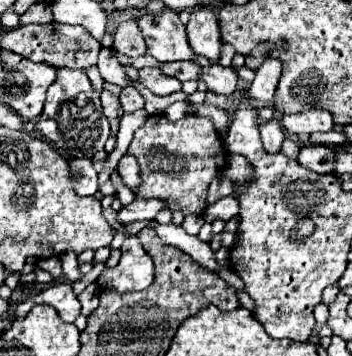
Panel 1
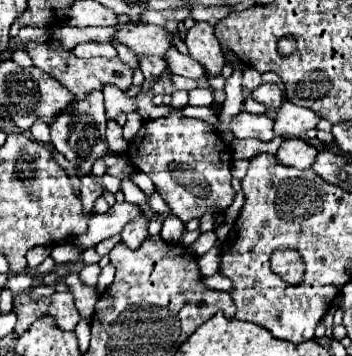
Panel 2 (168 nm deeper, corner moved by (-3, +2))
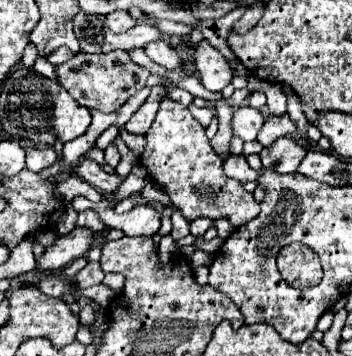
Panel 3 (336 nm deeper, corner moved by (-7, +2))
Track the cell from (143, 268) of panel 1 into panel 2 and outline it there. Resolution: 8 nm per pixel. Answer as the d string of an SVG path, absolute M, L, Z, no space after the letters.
M140 216L132 222L128 222L122 230L122 244L126 244L130 250L140 248L142 240L148 236L148 218Z

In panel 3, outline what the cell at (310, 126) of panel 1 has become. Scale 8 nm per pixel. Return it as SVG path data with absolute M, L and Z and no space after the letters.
M268 116L264 120L264 128L260 130L260 136L256 138L262 146L270 146L276 138L288 136L296 132L296 124L290 120L290 116Z

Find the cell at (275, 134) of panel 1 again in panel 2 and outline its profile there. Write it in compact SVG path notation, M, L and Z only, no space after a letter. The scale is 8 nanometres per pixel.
M240 112L230 120L230 132L234 138L258 138L262 142L274 140L274 120L268 116L254 116L248 112Z

